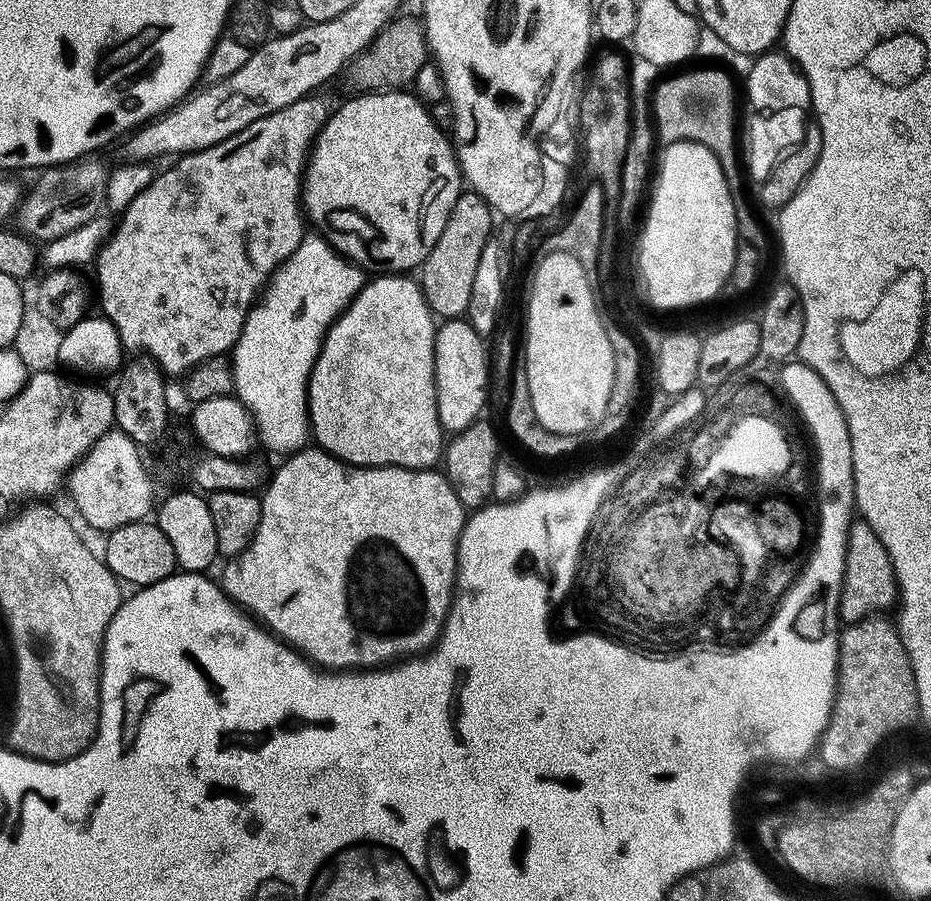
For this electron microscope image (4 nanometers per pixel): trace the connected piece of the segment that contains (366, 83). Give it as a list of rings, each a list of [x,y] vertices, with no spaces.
[[[395,17],[346,68],[348,84],[359,93],[398,90],[412,81],[428,62],[430,53],[425,42],[423,23],[416,17]]]

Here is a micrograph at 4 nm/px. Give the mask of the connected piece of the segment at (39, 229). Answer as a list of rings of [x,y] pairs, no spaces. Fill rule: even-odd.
[[[80,157],[71,164],[53,165],[43,169],[32,189],[23,193],[20,207],[14,215],[23,235],[38,242],[49,242],[63,237],[99,215],[102,202],[107,199],[106,184],[109,171],[99,157]]]

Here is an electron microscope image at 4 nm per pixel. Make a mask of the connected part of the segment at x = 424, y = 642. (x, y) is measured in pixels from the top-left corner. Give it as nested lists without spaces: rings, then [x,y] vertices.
[[[305,446],[285,460],[288,461],[273,476],[271,473],[260,496],[258,530],[248,550],[225,563],[228,565],[224,568],[222,579],[224,592],[249,616],[259,620],[276,639],[295,648],[313,665],[324,670],[371,670],[427,652],[439,640],[452,605],[456,587],[456,551],[466,519],[465,506],[458,494],[454,494],[448,477],[440,470],[361,468],[359,464],[345,464],[343,460],[315,446]]]

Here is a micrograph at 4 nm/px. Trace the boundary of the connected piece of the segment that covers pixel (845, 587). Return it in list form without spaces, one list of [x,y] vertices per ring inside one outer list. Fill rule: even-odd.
[[[863,518],[853,519],[848,527],[846,566],[840,591],[841,621],[845,625],[856,624],[868,616],[887,613],[887,608],[897,607],[899,595],[900,587],[896,581],[894,566],[890,562],[890,554],[886,554],[886,546],[882,546],[882,538],[874,534],[872,527]]]

